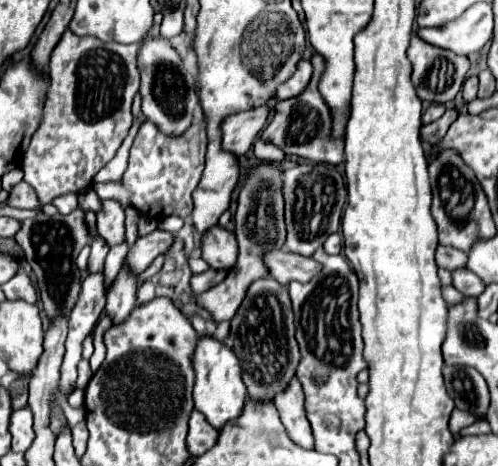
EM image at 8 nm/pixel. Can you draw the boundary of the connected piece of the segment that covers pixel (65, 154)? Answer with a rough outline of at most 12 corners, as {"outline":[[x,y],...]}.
{"outline":[[66,30],[22,156],[42,204],[92,186],[132,126],[138,44]]}

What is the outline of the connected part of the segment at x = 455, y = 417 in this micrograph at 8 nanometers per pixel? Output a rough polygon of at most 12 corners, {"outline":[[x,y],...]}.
{"outline":[[452,412],[450,432],[456,434],[464,426],[478,422],[474,414]]}

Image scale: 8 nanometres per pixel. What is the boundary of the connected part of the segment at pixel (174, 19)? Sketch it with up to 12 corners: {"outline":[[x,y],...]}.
{"outline":[[182,12],[166,14],[160,36],[172,38],[184,30]]}

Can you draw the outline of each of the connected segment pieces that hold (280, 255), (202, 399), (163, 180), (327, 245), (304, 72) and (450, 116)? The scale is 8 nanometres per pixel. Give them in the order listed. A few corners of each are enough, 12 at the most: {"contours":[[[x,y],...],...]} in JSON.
{"contours":[[[284,248],[262,254],[282,286],[308,282],[320,264]],[[212,336],[194,352],[194,406],[220,430],[242,414],[238,358]],[[206,118],[180,136],[142,122],[118,182],[98,184],[148,218],[192,214]],[[328,236],[324,250],[328,254],[342,252],[342,236]],[[300,60],[294,76],[290,76],[274,98],[298,96],[312,76],[312,64]],[[448,108],[442,118],[422,126],[420,140],[432,146],[442,140],[458,112]]]}

